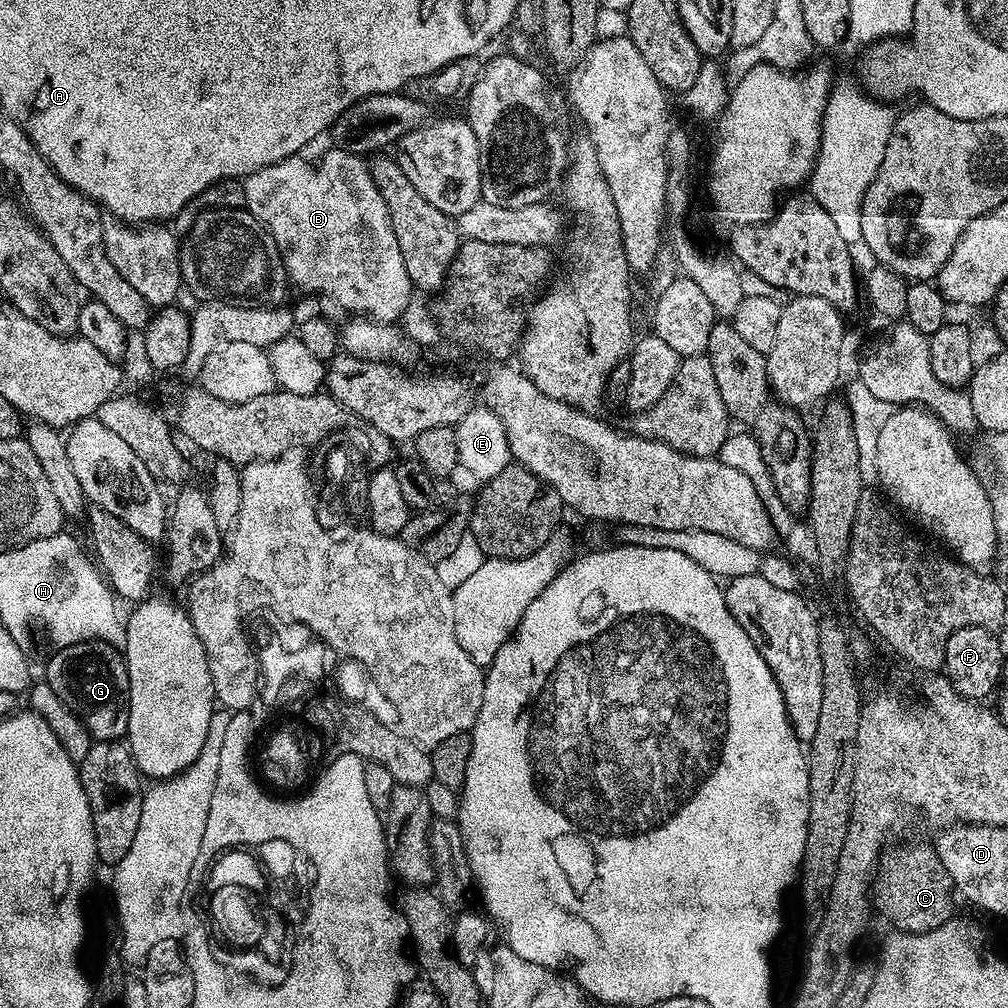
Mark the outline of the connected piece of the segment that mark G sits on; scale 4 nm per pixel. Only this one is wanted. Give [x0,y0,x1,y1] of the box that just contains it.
[43,640,128,741]

